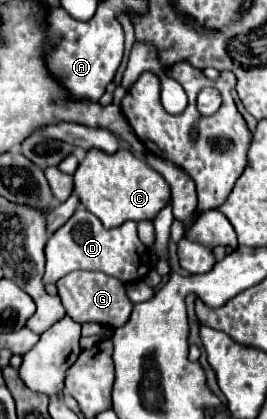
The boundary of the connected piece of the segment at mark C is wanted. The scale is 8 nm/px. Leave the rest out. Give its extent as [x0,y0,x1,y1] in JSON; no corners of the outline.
[73,148,169,228]

